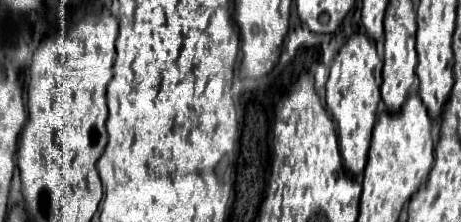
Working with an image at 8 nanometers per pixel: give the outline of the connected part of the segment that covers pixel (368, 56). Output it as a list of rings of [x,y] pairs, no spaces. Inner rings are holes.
[[[355,33],[339,49],[339,53],[333,59],[333,65],[329,69],[325,101],[327,101],[327,109],[329,109],[331,117],[337,123],[337,137],[339,137],[343,165],[347,165],[347,171],[351,175],[361,173],[367,163],[371,131],[373,131],[373,123],[377,117],[381,67],[383,67],[383,61],[377,55],[375,41],[363,33]]]

